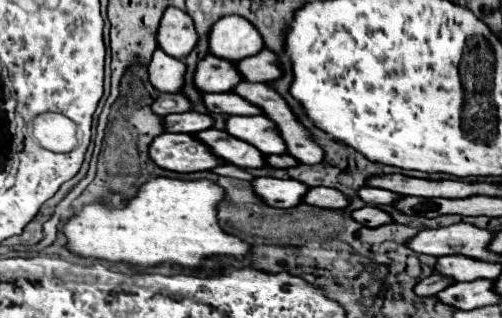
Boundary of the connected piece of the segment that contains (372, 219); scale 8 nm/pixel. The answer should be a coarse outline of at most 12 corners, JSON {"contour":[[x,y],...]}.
{"contour":[[363,207],[351,215],[365,227],[381,227],[393,217],[379,207]]}

